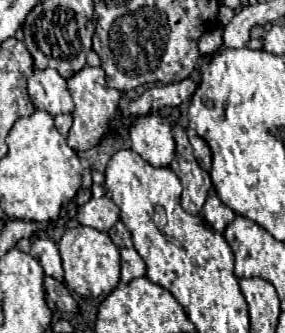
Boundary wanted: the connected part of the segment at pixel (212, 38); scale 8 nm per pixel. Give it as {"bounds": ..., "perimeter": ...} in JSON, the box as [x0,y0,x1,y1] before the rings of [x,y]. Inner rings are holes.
{"bounds":[198,27,222,55],"perimeter":[[[222,27],[206,32],[199,40],[198,47],[201,55],[215,52],[222,45]]]}

